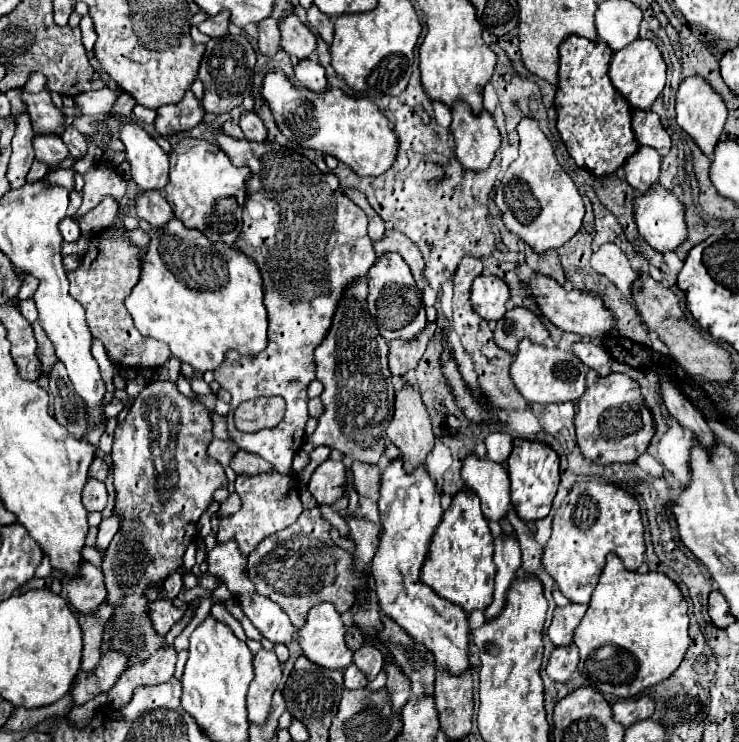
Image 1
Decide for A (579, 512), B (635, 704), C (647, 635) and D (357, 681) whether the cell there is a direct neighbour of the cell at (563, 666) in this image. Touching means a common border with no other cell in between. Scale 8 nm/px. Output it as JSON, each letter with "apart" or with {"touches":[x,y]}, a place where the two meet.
{"A":"apart","B":"apart","C":{"touches":[578,653]},"D":"apart"}

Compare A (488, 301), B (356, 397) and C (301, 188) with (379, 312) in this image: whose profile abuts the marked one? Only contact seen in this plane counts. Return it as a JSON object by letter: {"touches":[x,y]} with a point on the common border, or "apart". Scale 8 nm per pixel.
{"A":"apart","B":{"touches":[371,315]},"C":{"touches":[372,265]}}

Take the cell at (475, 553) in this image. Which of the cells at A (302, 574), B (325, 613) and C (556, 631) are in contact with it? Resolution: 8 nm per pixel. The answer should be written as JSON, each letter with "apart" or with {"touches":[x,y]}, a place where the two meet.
{"A":"apart","B":"apart","C":"apart"}

